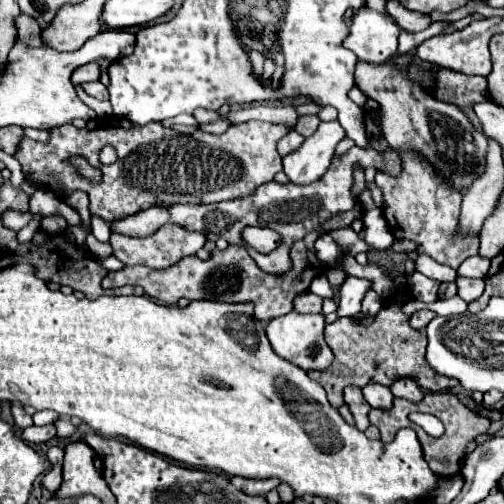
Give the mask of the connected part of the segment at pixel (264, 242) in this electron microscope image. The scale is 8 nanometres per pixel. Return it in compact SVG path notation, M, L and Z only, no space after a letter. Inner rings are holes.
M245 228L243 238L249 246L259 250L261 254L269 254L281 244L281 236L269 228Z

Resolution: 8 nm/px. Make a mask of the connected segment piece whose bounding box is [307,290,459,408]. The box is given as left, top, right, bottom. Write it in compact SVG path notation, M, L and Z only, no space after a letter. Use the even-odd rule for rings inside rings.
M411 290L395 292L391 298L383 300L383 308L375 314L371 324L355 322L353 318L339 318L333 324L325 326L325 342L335 354L335 360L327 370L311 370L307 372L313 380L321 382L321 386L327 390L329 402L339 408L343 404L343 388L347 384L363 388L369 382L377 382L383 386L391 386L401 376L413 378L421 390L427 392L441 392L447 388L457 386L459 382L455 378L437 374L425 360L425 348L427 348L427 336L425 332L413 330L409 326L409 314L405 314L401 308L403 304L411 300Z

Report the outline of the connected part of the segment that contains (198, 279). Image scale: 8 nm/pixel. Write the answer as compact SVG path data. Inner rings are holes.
M355 166L353 170L353 196L357 200L355 208L349 212L341 212L335 218L327 220L321 228L311 230L305 238L301 238L297 242L297 246L293 246L291 254L293 254L293 270L291 274L285 274L285 278L273 278L263 274L255 260L247 254L247 248L241 244L229 244L225 250L213 250L211 256L207 260L199 260L197 256L185 256L181 258L177 264L165 268L165 270L153 270L147 266L125 266L119 272L109 272L103 280L101 286L103 288L119 288L125 284L135 284L141 286L145 290L147 296L155 298L161 304L177 304L181 298L189 298L189 300L217 300L217 302L251 302L255 306L255 318L257 320L273 320L277 316L283 316L287 312L293 310L293 300L309 290L309 284L315 276L319 276L327 266L323 266L323 262L317 260L315 254L315 240L331 230L339 230L339 228L349 228L355 220L359 220L363 216L363 204L359 204L359 194L365 190L365 176L363 176L363 168Z

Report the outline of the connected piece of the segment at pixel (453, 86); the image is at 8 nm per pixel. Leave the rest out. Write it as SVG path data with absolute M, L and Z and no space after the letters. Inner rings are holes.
M439 70L437 72L437 90L435 98L447 100L455 106L473 106L475 102L489 100L487 92L487 78L483 76L465 76L453 70Z

